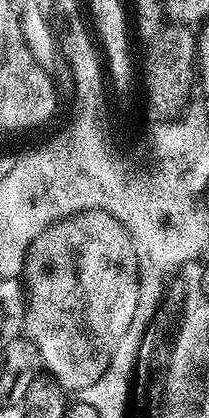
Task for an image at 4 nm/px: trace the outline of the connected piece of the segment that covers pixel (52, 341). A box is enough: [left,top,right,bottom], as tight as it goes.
[21,211,139,393]

